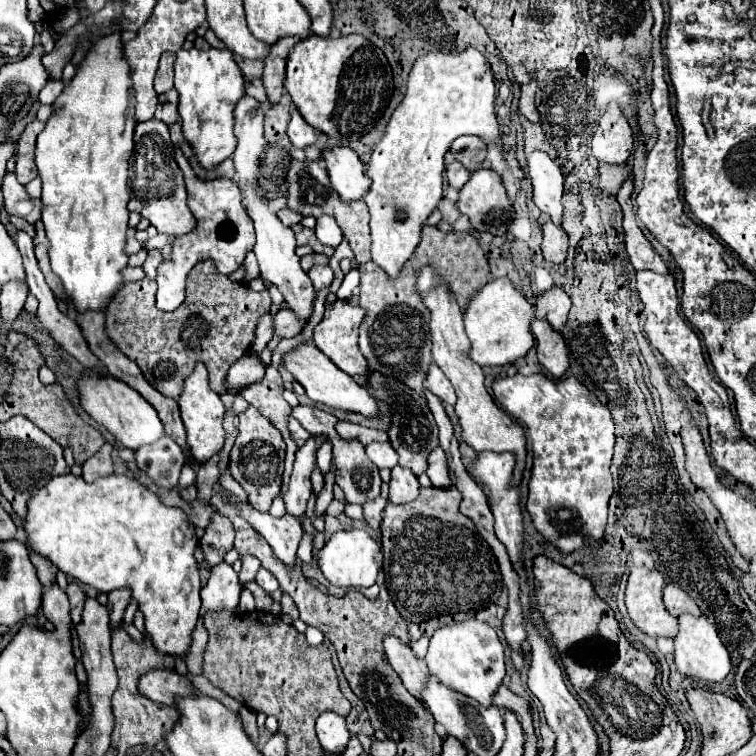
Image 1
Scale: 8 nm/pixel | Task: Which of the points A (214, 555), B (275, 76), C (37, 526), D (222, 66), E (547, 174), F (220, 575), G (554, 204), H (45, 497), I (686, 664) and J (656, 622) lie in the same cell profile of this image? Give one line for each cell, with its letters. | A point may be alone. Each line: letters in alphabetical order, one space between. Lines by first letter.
A
B
C H
D
E G
F
I
J

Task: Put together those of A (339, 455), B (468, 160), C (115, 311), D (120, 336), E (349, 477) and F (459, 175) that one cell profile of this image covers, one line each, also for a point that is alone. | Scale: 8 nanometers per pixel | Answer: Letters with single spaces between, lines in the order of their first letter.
A E
B
C D
F

